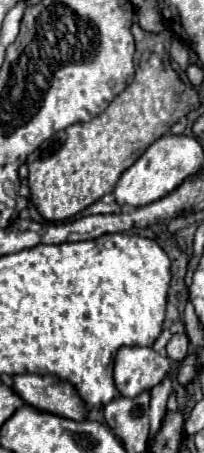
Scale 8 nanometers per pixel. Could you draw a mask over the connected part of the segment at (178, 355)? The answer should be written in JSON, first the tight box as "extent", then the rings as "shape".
{"extent":[166,335,188,363],"shape":[[[172,335],[172,339],[166,345],[166,351],[172,361],[176,361],[176,363],[182,361],[188,355],[188,337],[186,335]]]}

